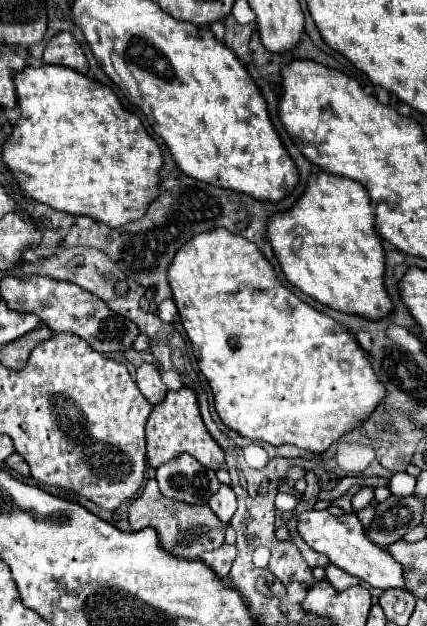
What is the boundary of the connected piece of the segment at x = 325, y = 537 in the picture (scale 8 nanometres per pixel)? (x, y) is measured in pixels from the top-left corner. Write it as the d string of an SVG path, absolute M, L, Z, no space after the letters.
M314 510L314 512L304 512L298 516L298 534L302 540L314 548L316 552L324 554L330 558L332 564L342 568L344 572L368 582L374 588L386 590L386 588L406 588L404 582L404 566L394 560L394 556L382 548L372 544L362 528L360 520L356 514L344 514L344 516L332 516L328 510Z

